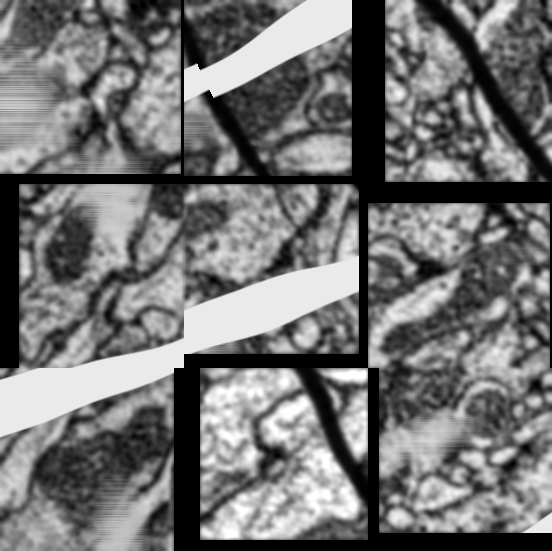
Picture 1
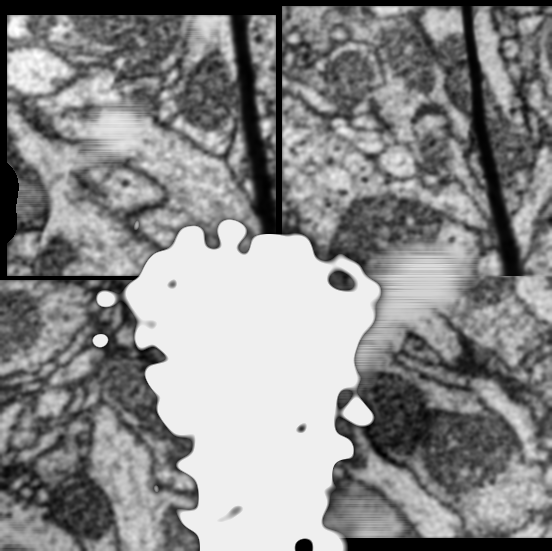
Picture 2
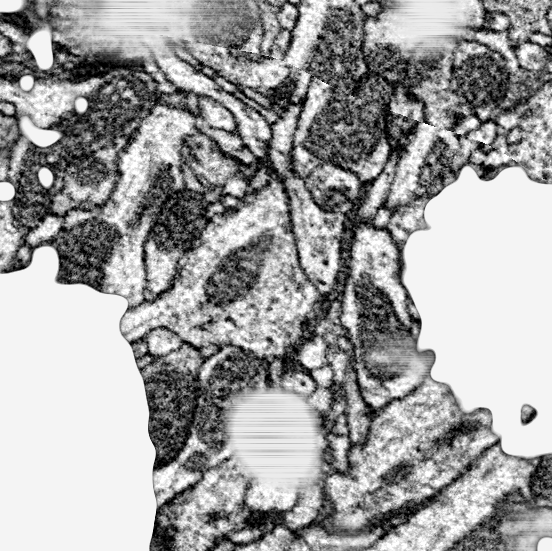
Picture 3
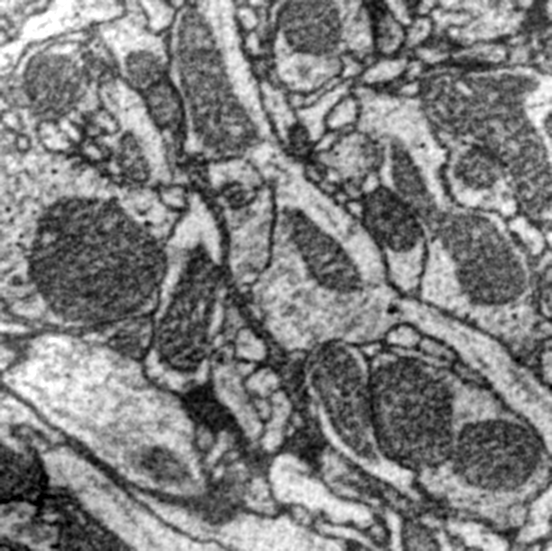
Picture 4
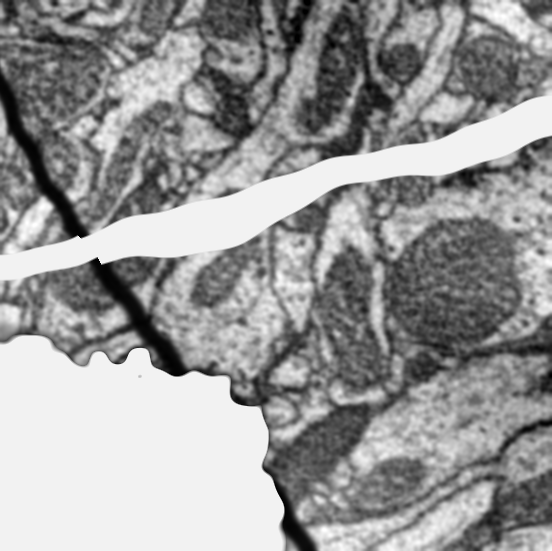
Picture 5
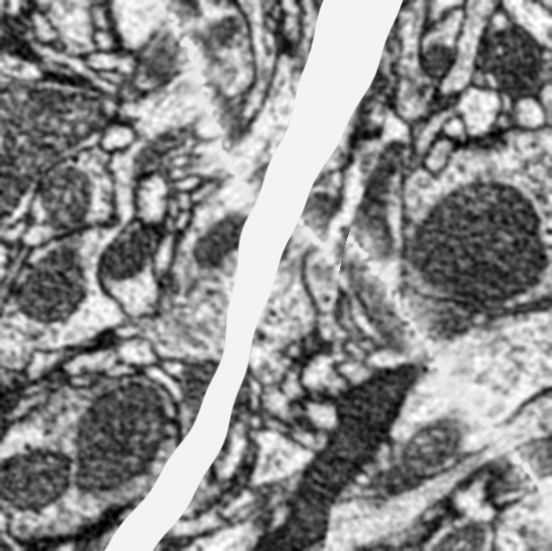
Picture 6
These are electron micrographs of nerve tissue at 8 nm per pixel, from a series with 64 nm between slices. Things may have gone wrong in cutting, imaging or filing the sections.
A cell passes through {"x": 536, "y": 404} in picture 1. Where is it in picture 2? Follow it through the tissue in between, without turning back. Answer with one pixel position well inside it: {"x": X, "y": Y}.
{"x": 304, "y": 58}

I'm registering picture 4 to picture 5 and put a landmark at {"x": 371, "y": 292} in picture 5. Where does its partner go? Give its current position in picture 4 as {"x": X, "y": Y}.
{"x": 172, "y": 267}

